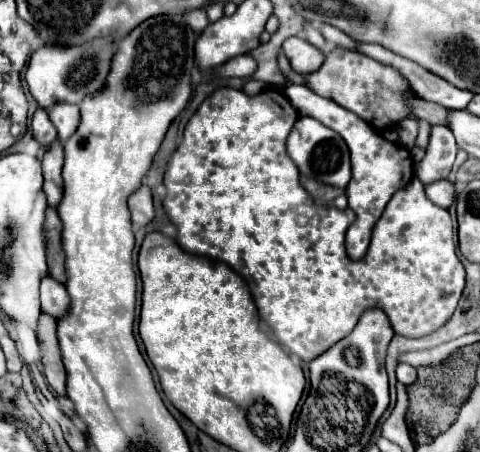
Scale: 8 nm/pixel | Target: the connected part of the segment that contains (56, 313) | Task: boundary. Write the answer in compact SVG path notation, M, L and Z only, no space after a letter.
M54 278L42 280L40 286L40 300L42 300L42 312L50 314L52 318L60 320L70 310L70 296L62 284L56 284Z

